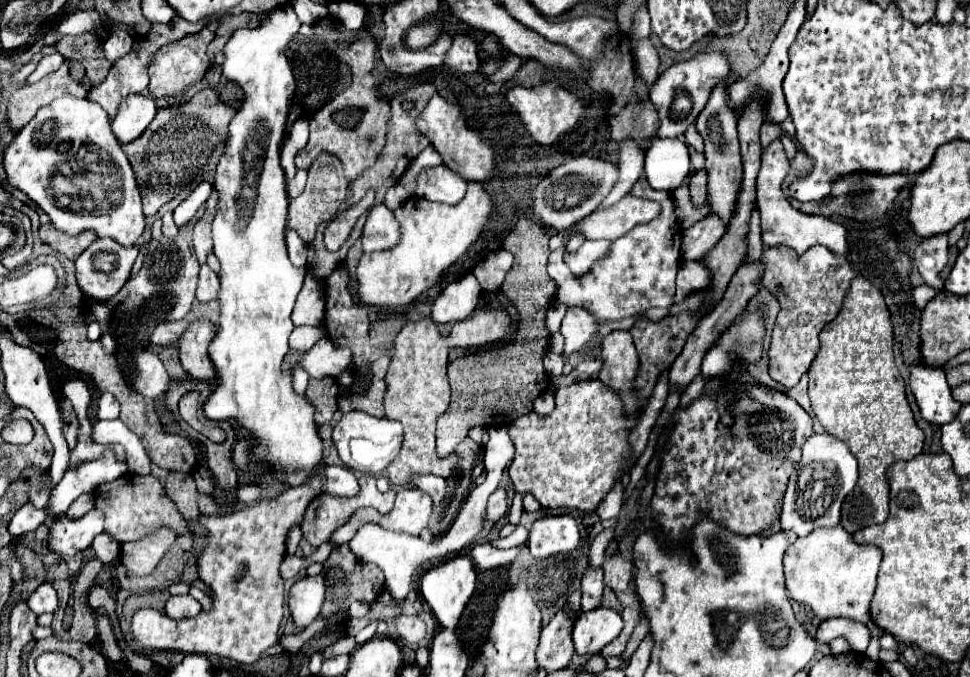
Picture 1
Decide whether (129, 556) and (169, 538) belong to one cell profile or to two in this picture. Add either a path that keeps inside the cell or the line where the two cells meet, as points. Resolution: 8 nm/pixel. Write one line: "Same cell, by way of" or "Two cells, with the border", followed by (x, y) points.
Same cell, by way of (149, 557)

